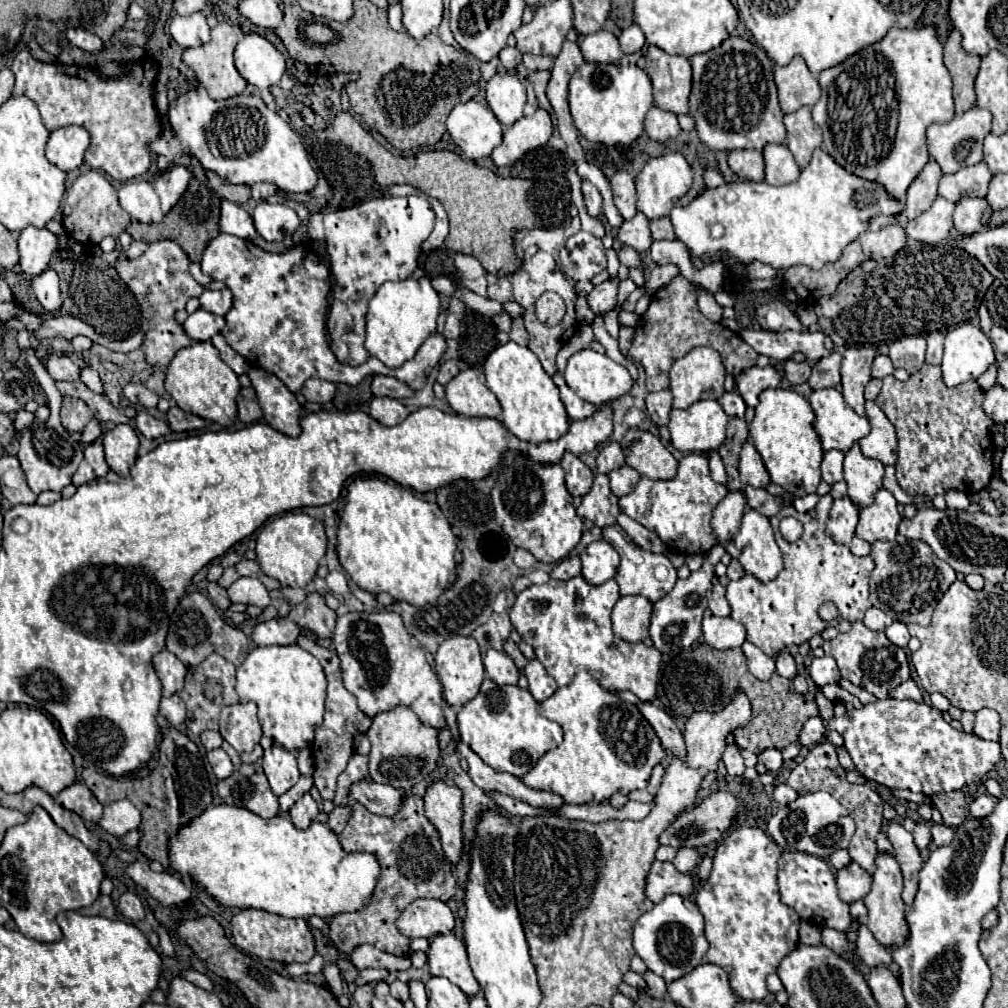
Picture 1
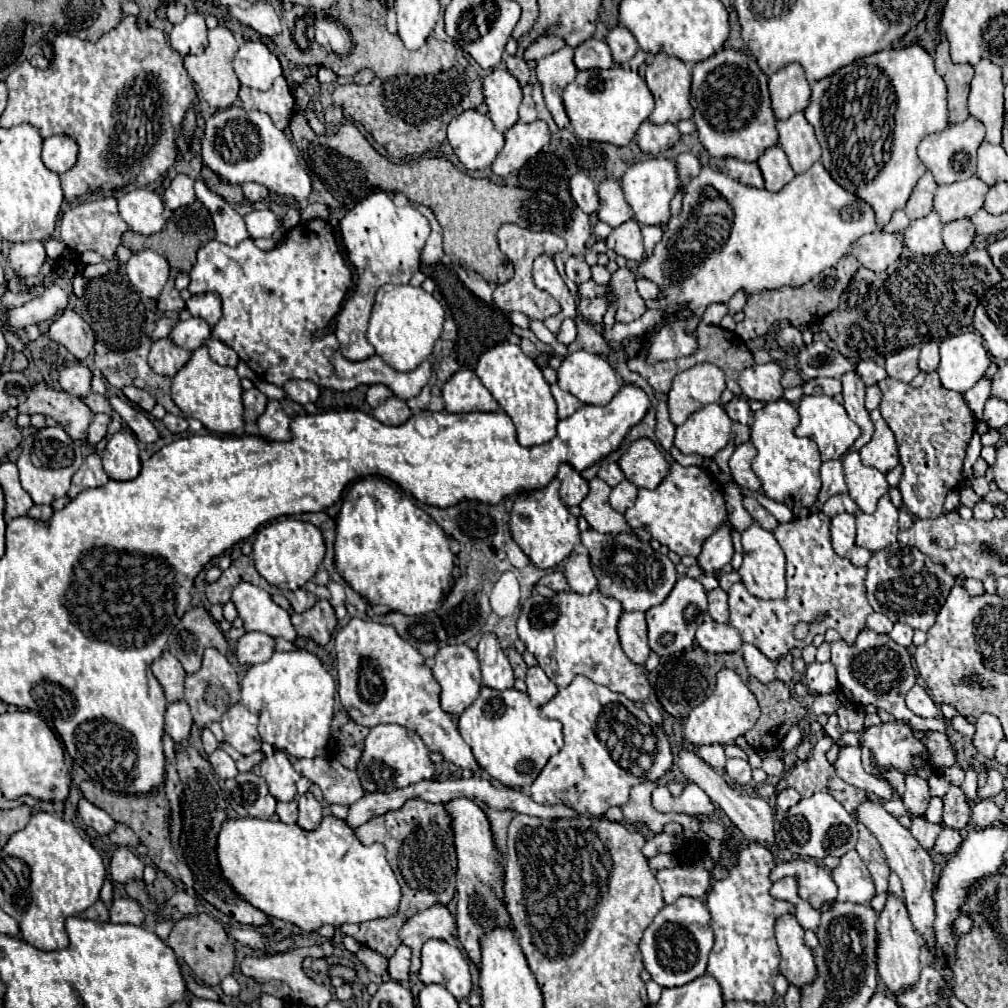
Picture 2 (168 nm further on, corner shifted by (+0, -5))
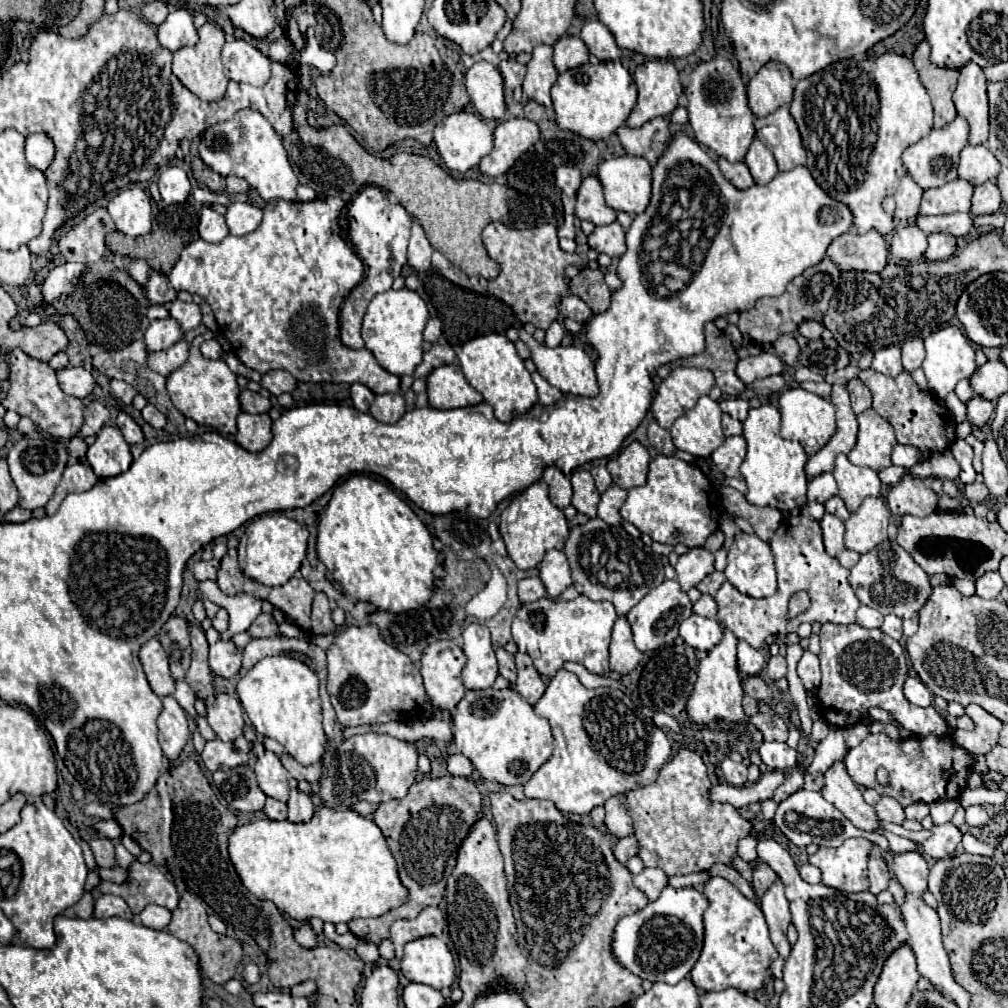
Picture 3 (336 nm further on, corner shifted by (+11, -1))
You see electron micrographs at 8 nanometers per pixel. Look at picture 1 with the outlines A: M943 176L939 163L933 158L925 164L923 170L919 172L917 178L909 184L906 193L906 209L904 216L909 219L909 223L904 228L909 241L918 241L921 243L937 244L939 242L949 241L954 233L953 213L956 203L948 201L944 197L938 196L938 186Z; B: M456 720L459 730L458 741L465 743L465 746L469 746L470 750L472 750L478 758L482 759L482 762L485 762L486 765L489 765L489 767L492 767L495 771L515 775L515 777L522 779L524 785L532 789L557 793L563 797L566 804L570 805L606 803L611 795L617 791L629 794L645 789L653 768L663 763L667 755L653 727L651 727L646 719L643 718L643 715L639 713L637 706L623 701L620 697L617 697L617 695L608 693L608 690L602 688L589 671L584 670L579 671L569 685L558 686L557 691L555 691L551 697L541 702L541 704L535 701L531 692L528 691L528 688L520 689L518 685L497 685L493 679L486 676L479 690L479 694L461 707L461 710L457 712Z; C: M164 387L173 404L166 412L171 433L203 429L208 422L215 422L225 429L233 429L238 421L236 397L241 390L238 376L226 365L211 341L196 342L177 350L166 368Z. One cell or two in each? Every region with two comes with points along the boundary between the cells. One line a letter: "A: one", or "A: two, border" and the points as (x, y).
A: two, border (937, 195), (925, 210), (909, 220)
B: two, border (540, 704), (539, 710), (560, 726), (563, 737), (556, 747), (549, 750), (522, 778)
C: two, border (173, 403), (187, 412), (197, 414), (207, 422)

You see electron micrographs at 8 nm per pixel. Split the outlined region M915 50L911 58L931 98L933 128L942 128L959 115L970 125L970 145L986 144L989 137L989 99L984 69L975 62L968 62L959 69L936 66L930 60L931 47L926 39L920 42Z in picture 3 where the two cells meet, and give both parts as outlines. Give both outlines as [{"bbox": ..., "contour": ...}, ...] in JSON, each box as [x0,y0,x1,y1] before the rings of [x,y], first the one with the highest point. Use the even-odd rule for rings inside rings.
[{"bbox":[911,39,959,128],"contour":[[[924,39],[911,57],[933,106],[933,128],[942,128],[957,116],[953,102],[959,69],[940,67],[930,60],[931,47]]]},{"bbox":[953,62,989,145],"contour":[[[975,62],[959,68],[953,102],[957,115],[970,125],[970,145],[986,144],[989,137],[989,99],[984,69]]]}]

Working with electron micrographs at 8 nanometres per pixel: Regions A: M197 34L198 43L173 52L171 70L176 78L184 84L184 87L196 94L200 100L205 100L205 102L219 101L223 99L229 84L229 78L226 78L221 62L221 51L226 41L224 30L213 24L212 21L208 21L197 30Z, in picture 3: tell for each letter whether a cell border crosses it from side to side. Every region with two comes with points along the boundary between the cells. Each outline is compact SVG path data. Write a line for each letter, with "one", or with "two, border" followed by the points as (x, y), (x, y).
A: one

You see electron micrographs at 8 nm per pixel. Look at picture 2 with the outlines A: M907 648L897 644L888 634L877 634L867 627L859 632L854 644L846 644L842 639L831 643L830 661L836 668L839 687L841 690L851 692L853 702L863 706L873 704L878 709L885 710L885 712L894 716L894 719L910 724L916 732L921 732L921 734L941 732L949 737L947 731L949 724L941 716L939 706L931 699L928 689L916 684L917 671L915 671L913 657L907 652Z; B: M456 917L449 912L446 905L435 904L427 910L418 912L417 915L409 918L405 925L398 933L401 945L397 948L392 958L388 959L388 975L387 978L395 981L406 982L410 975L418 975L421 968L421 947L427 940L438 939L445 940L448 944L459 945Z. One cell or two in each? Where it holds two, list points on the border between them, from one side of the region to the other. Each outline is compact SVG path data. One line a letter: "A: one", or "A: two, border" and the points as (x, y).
A: two, border (915, 683), (905, 696), (906, 705), (922, 717), (940, 716)
B: two, border (402, 943), (411, 953), (410, 974)

